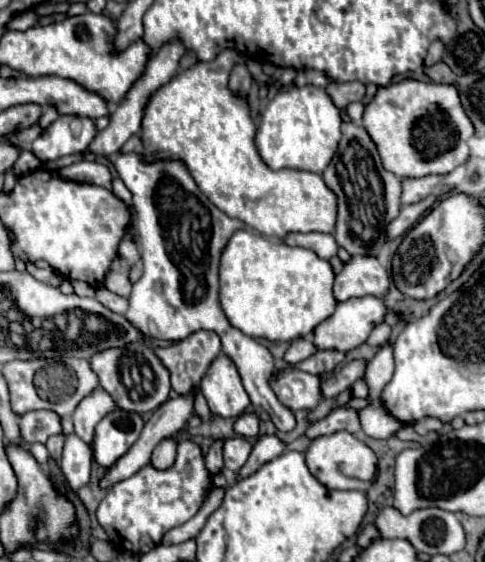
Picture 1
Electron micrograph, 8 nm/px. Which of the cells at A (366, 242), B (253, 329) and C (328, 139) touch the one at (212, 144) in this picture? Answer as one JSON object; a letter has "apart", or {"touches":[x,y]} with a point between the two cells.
{"A":{"touches":[337,200]},"B":{"touches":[264,235]},"C":{"touches":[281,168]}}

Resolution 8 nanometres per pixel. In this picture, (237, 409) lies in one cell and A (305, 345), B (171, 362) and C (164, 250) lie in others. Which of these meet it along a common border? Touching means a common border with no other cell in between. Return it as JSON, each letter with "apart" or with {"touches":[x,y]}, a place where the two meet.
{"A":"apart","B":{"touches":[208,367]},"C":{"touches":[239,375]}}

